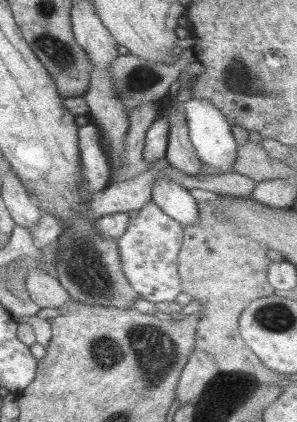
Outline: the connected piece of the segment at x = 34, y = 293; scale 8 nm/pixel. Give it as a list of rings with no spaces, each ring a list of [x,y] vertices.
[[[40,268],[31,269],[24,280],[29,299],[40,308],[60,309],[71,299],[60,282]]]

